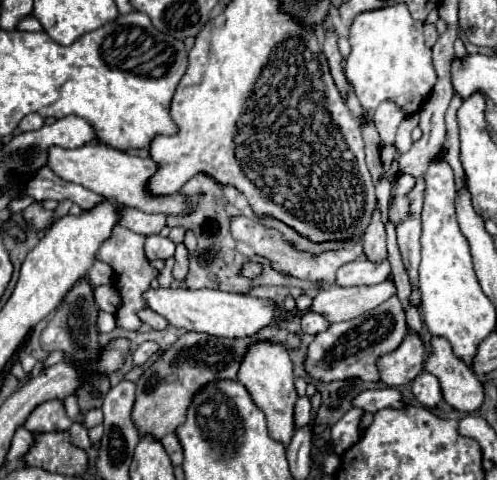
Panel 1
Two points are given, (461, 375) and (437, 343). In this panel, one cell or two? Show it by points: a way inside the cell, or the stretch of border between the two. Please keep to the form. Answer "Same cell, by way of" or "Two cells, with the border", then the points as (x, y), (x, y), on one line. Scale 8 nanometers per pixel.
Same cell, by way of (450, 358)

